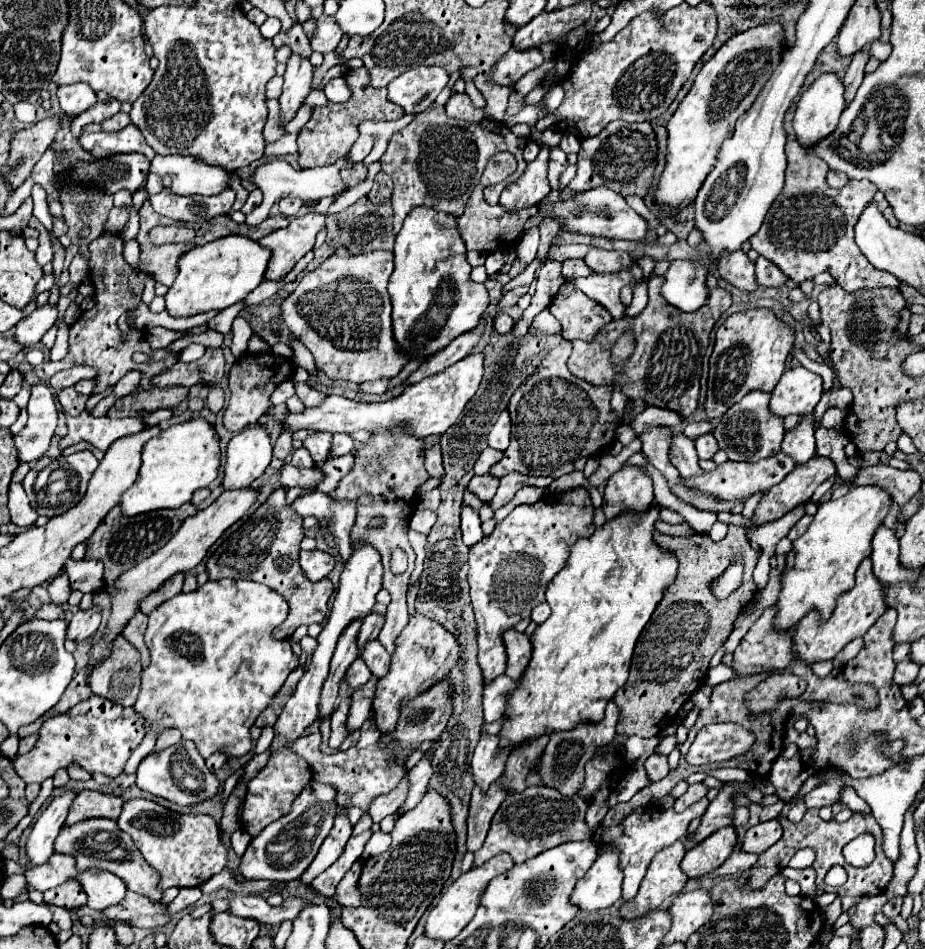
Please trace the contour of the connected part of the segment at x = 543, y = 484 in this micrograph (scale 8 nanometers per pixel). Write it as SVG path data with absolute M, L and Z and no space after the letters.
M508 474L506 478L500 478L500 486L494 494L494 498L490 500L490 508L498 510L502 508L506 502L510 502L514 498L514 494L524 488L524 486L538 486L538 488L548 488L552 484L552 478L534 478L534 476L518 476Z

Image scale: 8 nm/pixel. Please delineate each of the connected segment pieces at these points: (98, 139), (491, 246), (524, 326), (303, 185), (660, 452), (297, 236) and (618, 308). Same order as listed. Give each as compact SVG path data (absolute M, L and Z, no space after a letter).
M132 124L130 128L126 128L126 132L118 132L118 134L110 134L110 132L82 134L80 148L88 150L94 158L128 154L128 152L140 152L150 160L156 156L156 152L146 144L142 132L138 132L138 128L134 128Z
M476 186L474 194L472 194L468 206L466 206L466 212L464 212L464 216L458 218L456 226L458 226L458 232L460 232L462 240L466 242L468 250L492 252L492 250L498 250L502 246L510 246L510 244L518 242L532 224L540 224L542 222L540 212L542 212L542 202L536 204L534 208L526 208L522 212L506 212L506 208L490 206L482 198L482 186Z
M550 260L550 262L546 262L546 264L536 272L538 286L536 286L536 292L534 292L534 296L532 296L532 304L524 310L522 320L520 320L520 324L516 326L516 330L514 330L516 336L520 336L522 332L526 332L526 330L528 330L528 324L534 320L534 316L536 316L538 312L542 312L544 308L550 306L552 296L558 292L558 288L560 288L562 282L564 282L564 276L560 274L560 268L562 268L560 262Z
M340 158L335 164L330 166L322 166L322 168L310 168L310 170L294 170L288 162L284 162L284 160L272 160L272 162L268 162L268 164L262 164L258 170L256 170L256 174L254 174L254 184L256 186L260 186L260 190L264 192L264 200L262 203L254 209L250 214L246 215L246 223L251 226L256 226L266 218L268 218L268 214L270 214L270 208L272 208L272 204L276 202L276 200L280 200L280 198L286 198L286 196L296 196L296 198L300 198L300 200L304 200L304 202L318 202L318 200L322 200L322 198L334 198L334 196L338 196L338 194L342 194L342 192L346 192L346 184L342 182L342 178L340 178L340 170L342 167L352 168L354 164L352 162L348 162L346 158Z
M650 428L650 432L644 432L640 436L640 440L642 440L642 454L646 456L646 460L654 468L658 468L664 474L664 478L670 484L670 490L676 496L680 496L684 502L688 502L686 496L682 496L682 488L678 488L678 476L680 476L680 472L668 460L670 438L672 438L672 430L670 428Z
M304 214L300 218L292 218L290 224L282 230L276 230L260 240L262 248L270 250L270 260L264 278L266 280L282 280L294 264L314 246L314 238L318 230L324 226L324 216Z
M634 262L630 268L612 272L612 274L590 274L586 278L570 278L566 282L572 282L576 290L584 292L588 298L604 306L614 320L622 318L626 308L620 302L620 290L624 286L634 288L642 282L642 268L638 262Z

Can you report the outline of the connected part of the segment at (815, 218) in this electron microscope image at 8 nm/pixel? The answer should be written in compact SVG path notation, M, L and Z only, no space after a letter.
M790 130L788 142L786 142L786 156L788 156L788 168L786 168L786 186L780 192L780 196L774 200L770 206L762 228L752 236L750 244L752 248L764 256L766 260L774 262L790 280L796 284L814 278L820 272L829 272L836 282L846 290L846 292L856 292L858 288L880 288L880 286L890 286L898 288L900 280L894 274L882 272L872 268L866 257L861 253L856 242L854 242L854 226L864 212L864 208L870 204L876 188L868 180L850 180L844 188L834 190L826 184L826 162L818 158L812 152L806 152L796 140Z

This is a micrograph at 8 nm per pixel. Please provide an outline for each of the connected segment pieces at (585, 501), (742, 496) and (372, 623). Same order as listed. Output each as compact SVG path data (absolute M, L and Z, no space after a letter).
M578 486L574 490L552 494L530 506L516 506L510 516L496 524L492 536L484 536L480 544L470 548L468 582L470 598L478 622L478 664L482 668L484 684L490 684L506 670L506 650L502 648L502 632L514 628L516 622L528 618L532 608L544 602L544 592L550 580L564 568L570 546L594 534L594 506L588 490Z
M782 452L778 456L770 456L766 460L760 460L758 464L746 464L746 462L724 462L718 464L716 470L712 472L704 472L700 476L694 478L682 478L682 484L690 490L696 490L700 494L708 494L716 500L746 500L754 494L764 494L768 492L774 484L782 482L792 470L794 470L794 462L790 460L790 456L782 456Z
M370 614L370 616L366 616L366 620L362 620L360 632L358 632L358 658L362 656L366 642L378 638L382 626L384 626L384 616L380 616L380 614Z

